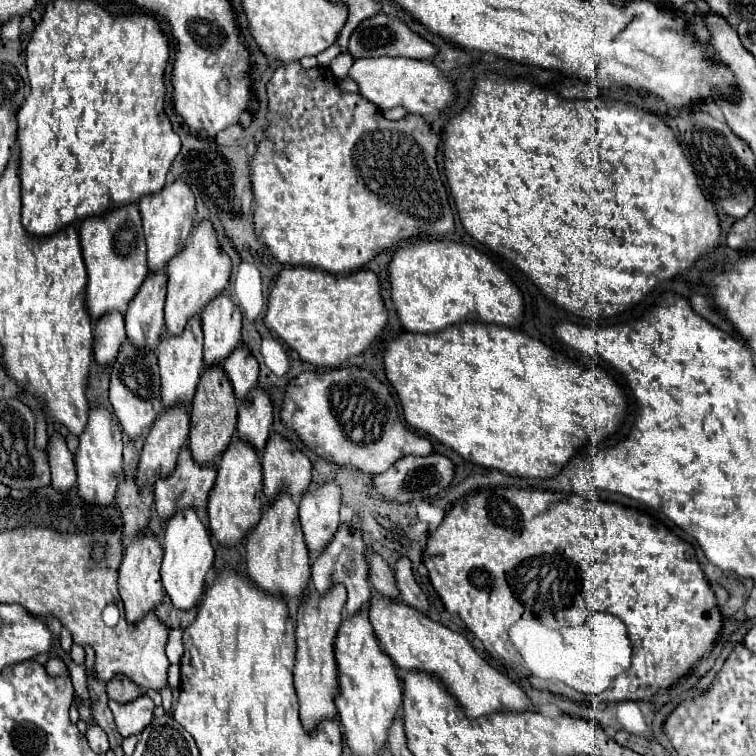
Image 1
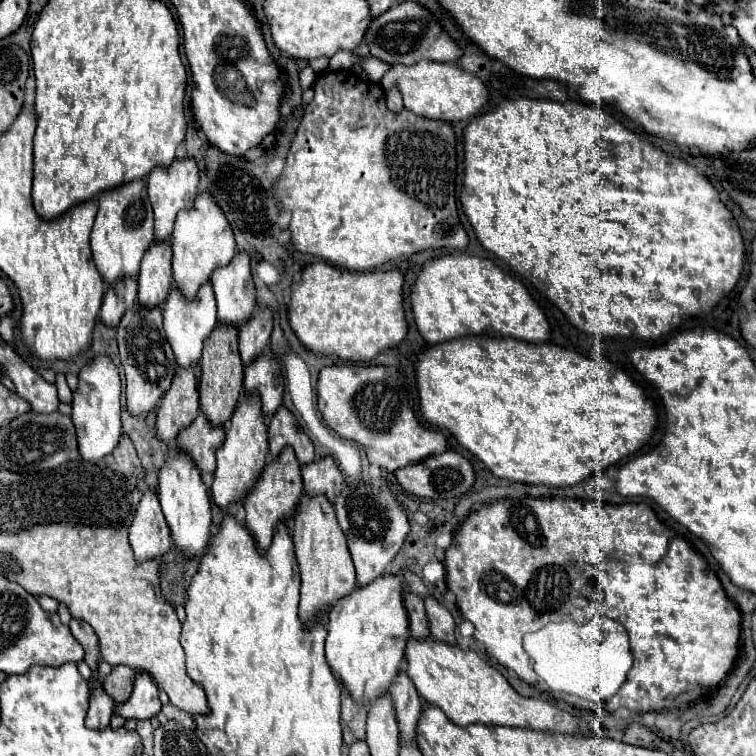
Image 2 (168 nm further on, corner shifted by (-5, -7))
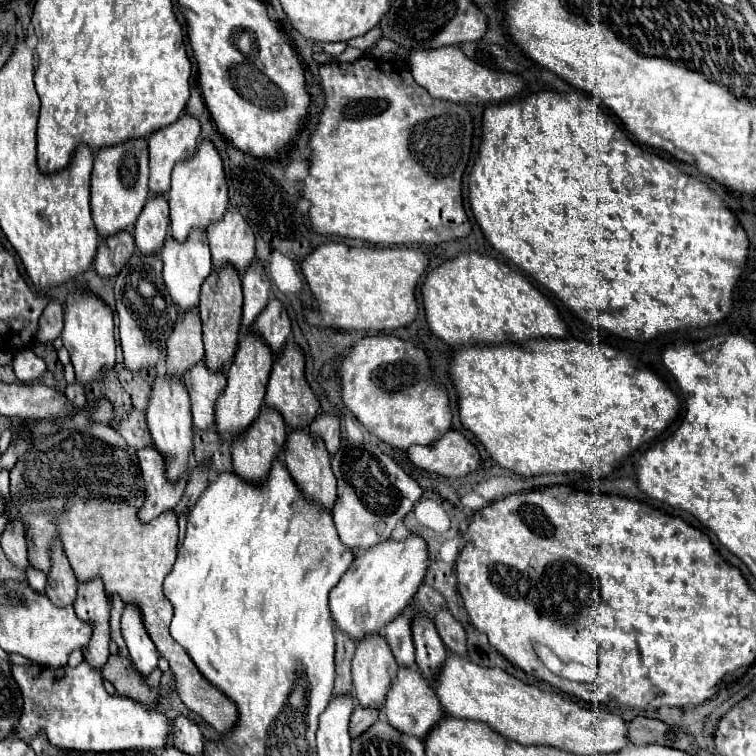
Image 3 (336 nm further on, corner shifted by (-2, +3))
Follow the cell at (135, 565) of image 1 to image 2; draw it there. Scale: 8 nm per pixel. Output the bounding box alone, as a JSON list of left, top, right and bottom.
[130,490,172,560]

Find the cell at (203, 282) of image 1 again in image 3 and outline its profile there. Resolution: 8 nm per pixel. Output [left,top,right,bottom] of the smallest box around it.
[167,140,227,242]

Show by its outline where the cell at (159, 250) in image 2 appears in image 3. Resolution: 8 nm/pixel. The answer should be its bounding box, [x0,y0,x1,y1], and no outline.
[135,196,169,256]

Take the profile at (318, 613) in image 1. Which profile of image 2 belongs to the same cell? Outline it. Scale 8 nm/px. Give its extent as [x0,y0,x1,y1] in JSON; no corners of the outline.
[292,492,356,622]

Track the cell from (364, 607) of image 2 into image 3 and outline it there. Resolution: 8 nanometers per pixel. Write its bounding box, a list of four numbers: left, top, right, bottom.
[329,534,427,644]

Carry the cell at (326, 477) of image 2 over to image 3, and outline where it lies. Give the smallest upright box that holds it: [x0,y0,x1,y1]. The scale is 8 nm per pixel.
[309,414,341,456]

